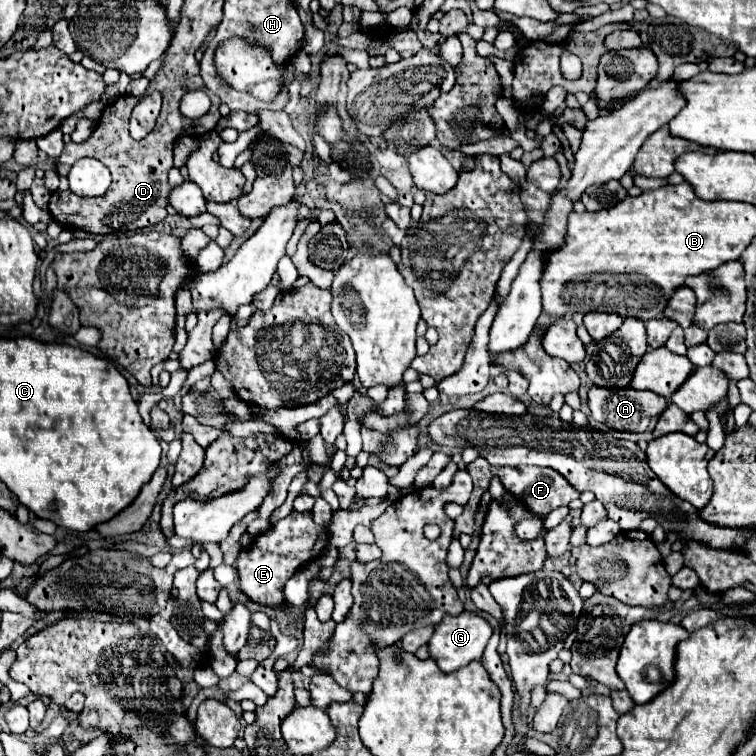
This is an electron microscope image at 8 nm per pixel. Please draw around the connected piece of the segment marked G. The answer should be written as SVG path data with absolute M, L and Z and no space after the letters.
M463 611L461 615L457 617L451 617L451 615L445 615L443 621L435 627L435 633L433 637L429 639L427 647L429 647L429 657L439 665L441 671L445 673L453 673L457 671L459 667L465 667L469 665L471 661L479 661L483 657L483 651L485 651L485 645L489 641L489 637L493 635L493 629L491 625L475 615L475 613L469 613L469 611Z

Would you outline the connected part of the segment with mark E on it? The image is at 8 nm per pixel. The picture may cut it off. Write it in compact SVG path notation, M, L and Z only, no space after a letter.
M289 513L285 519L271 525L265 533L257 535L249 549L241 551L237 557L239 589L253 601L271 609L285 605L283 587L299 567L321 557L329 545L329 531L313 521L311 513Z

